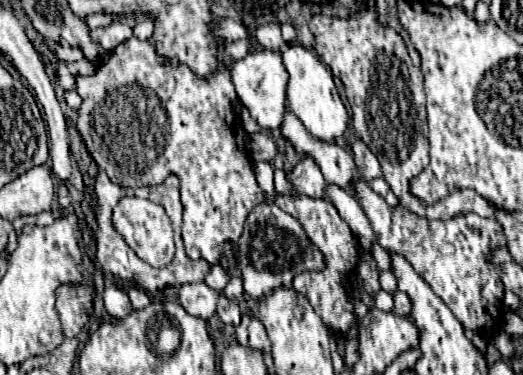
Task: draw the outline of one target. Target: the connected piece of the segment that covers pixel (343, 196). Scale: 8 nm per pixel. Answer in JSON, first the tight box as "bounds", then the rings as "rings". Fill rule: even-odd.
{"bounds":[328,185,374,249],"rings":[[[328,185],[328,197],[334,203],[334,207],[338,209],[340,217],[350,225],[360,247],[370,249],[370,243],[374,241],[374,231],[362,211],[360,203],[350,193],[346,193],[344,189],[340,189],[336,185]]]}

